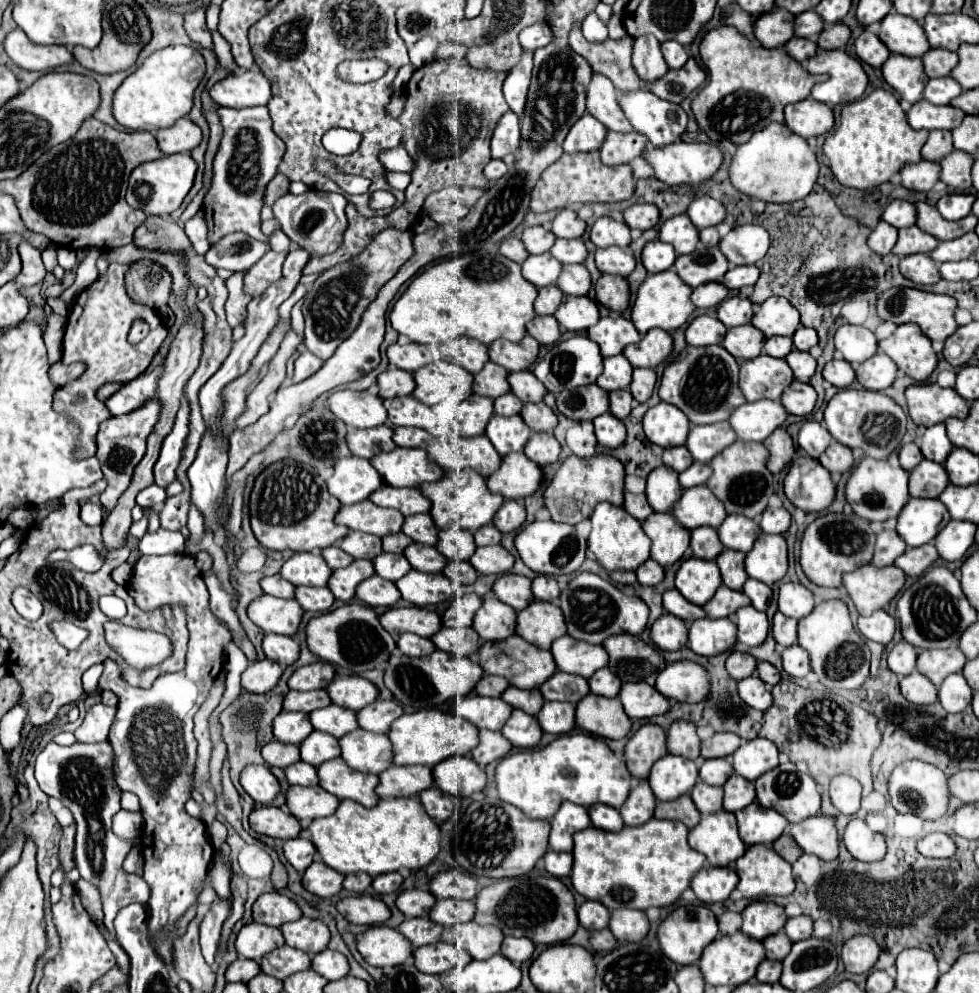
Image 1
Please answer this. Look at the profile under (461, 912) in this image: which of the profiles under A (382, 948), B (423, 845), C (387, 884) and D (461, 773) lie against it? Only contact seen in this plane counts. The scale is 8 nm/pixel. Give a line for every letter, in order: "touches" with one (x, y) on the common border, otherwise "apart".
A: apart
B: apart
C: apart
D: apart

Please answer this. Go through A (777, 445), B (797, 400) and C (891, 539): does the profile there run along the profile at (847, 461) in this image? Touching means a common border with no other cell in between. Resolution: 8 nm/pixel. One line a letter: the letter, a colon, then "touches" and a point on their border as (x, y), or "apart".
A: apart
B: apart
C: apart

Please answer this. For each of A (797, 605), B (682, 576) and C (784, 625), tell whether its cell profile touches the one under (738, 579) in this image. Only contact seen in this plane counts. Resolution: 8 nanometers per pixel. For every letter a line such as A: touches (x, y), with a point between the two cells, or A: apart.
A: apart
B: touches (719, 570)
C: apart

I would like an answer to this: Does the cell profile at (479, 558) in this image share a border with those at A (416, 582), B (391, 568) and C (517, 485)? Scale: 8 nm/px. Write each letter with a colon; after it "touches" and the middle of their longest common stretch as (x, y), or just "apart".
A: apart
B: apart
C: apart

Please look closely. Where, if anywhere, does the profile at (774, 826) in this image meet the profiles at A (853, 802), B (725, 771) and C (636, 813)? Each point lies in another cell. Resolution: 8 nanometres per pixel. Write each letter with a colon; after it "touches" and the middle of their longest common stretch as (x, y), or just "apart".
A: apart
B: apart
C: apart

